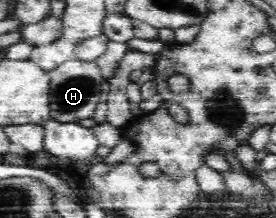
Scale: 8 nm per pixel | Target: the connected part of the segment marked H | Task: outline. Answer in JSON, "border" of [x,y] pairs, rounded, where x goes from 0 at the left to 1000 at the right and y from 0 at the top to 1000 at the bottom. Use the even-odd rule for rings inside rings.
{"border":[[[290,271],[239,280],[228,298],[203,317],[178,321],[178,486],[188,550],[261,564],[283,560],[290,546],[326,546],[348,500],[348,477],[362,468],[370,399],[384,385],[366,317],[348,284],[297,284]]]}

